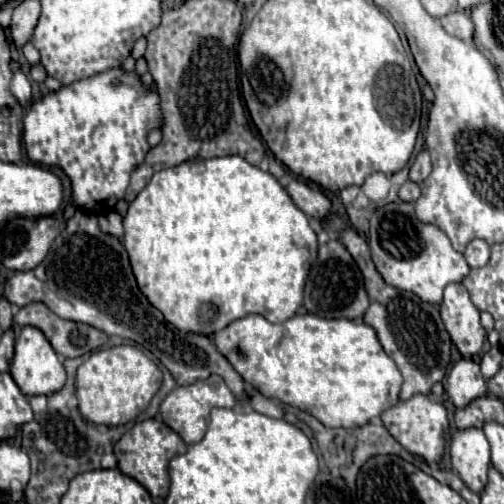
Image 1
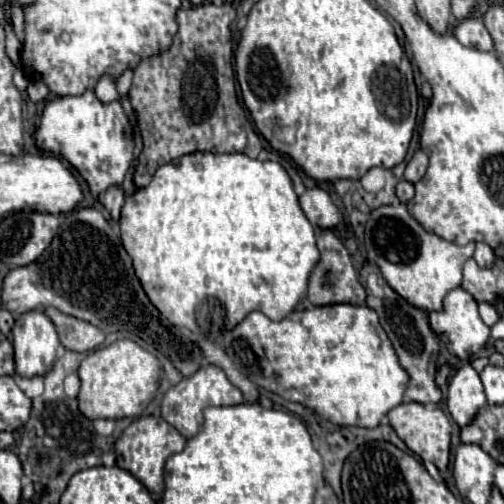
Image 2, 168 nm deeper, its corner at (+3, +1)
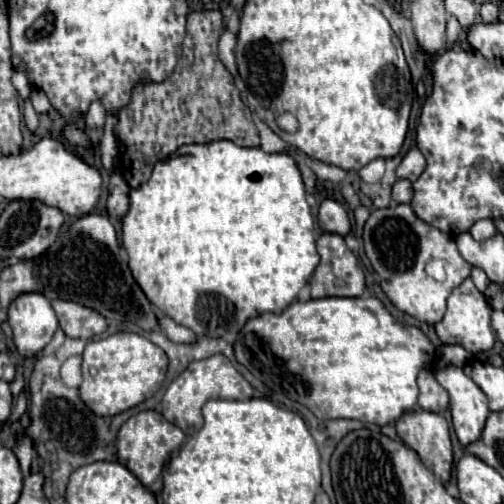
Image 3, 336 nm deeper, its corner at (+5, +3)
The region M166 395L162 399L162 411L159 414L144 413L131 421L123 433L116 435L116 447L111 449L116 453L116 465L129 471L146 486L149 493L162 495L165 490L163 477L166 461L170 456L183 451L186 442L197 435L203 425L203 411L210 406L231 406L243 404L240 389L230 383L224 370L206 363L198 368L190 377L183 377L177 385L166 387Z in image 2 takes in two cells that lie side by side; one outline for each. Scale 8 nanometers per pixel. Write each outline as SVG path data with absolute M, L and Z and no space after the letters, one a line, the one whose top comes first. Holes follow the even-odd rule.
M206 363L198 368L196 373L190 377L183 377L177 385L166 387L166 395L162 399L162 411L159 411L161 417L174 427L178 434L182 434L186 440L192 439L197 435L203 425L203 411L210 406L231 406L243 404L243 396L240 389L237 389L233 383L230 383L224 370Z
M150 412L144 413L131 421L124 429L123 433L116 435L116 447L111 449L116 453L116 465L120 469L129 471L138 479L140 483L146 486L149 493L154 495L162 495L165 490L165 481L163 477L166 461L170 456L183 451L187 440L182 434L174 430L170 424L166 423L160 414L148 415Z

